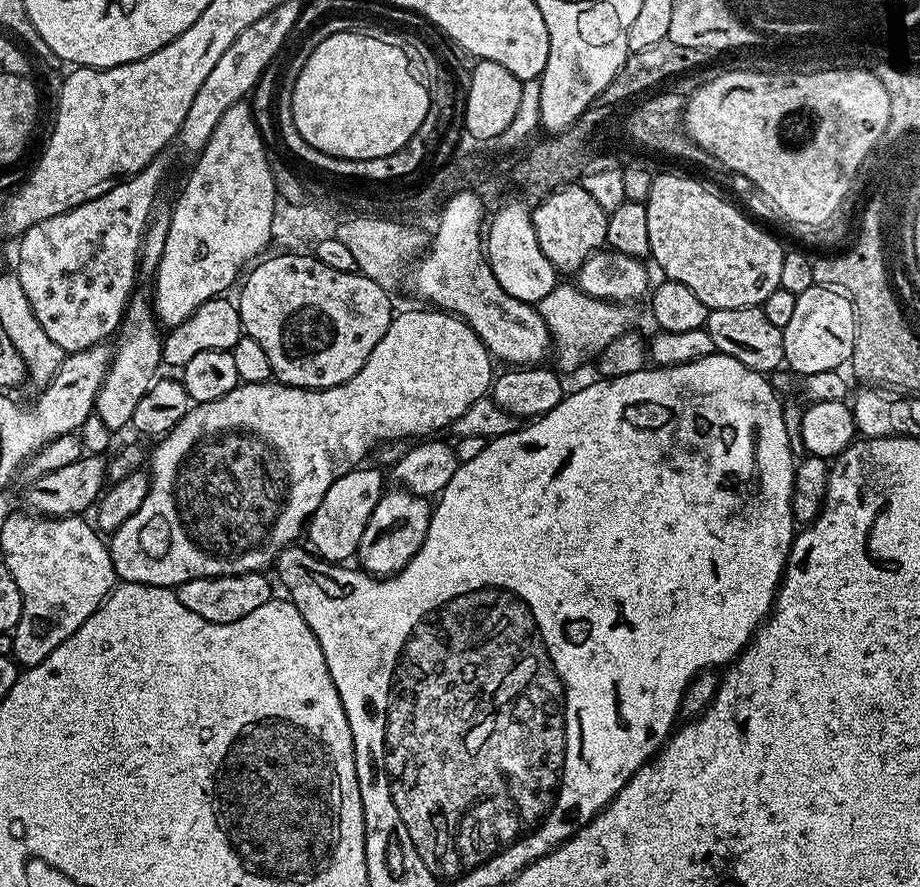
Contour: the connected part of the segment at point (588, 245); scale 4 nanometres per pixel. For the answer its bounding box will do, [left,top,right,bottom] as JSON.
[530,182,609,273]

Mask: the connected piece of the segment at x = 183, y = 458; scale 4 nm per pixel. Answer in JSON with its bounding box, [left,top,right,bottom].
[110,310,494,589]

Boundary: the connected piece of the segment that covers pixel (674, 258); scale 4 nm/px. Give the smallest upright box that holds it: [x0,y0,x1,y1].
[645,172,786,310]

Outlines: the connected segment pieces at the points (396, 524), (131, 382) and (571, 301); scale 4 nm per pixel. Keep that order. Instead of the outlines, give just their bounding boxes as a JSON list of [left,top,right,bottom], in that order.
[[355,486,433,578],[94,295,162,430],[539,283,636,374]]

